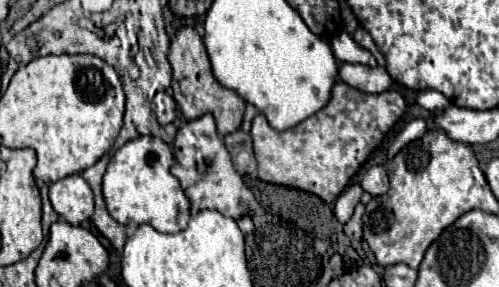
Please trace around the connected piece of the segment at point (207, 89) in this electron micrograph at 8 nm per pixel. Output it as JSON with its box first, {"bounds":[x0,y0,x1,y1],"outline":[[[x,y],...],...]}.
{"bounds":[168,28,246,136],"outline":[[[182,28],[178,30],[174,42],[170,44],[168,60],[172,66],[172,90],[174,90],[174,100],[180,106],[182,114],[186,120],[194,120],[206,112],[210,112],[216,120],[216,128],[220,136],[232,134],[240,128],[242,116],[244,116],[244,106],[246,102],[230,88],[224,88],[212,74],[212,64],[206,52],[206,46],[202,38],[198,36],[196,30],[192,28]]]}

